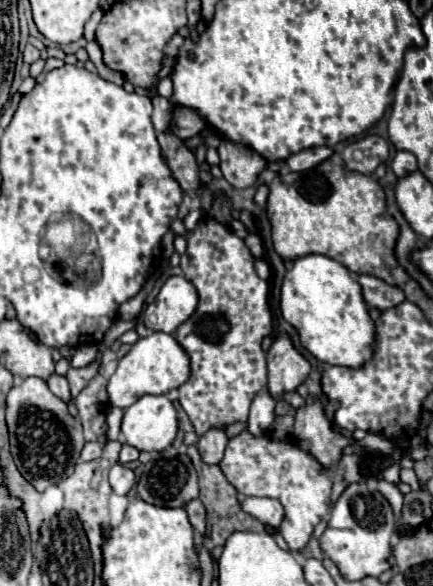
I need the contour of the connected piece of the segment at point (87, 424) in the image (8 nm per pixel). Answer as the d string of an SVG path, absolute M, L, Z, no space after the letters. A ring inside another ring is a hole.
M95 376L87 388L75 398L75 406L79 412L79 420L83 424L85 440L99 442L101 446L107 442L107 412L109 412L109 398L107 398L107 380L103 376Z

